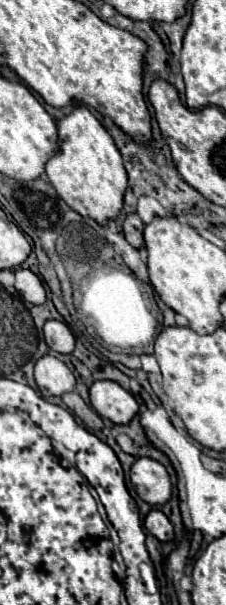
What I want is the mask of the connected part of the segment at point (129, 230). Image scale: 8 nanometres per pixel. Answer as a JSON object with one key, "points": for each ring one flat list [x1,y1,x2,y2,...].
{"points":[[136,213,126,217,126,221,124,221,124,237,128,239,128,243,132,247,136,247,136,249,144,247,144,223]]}

